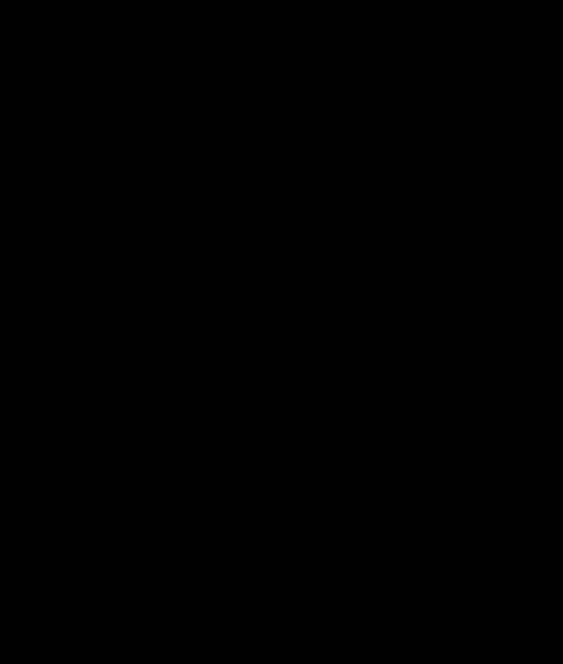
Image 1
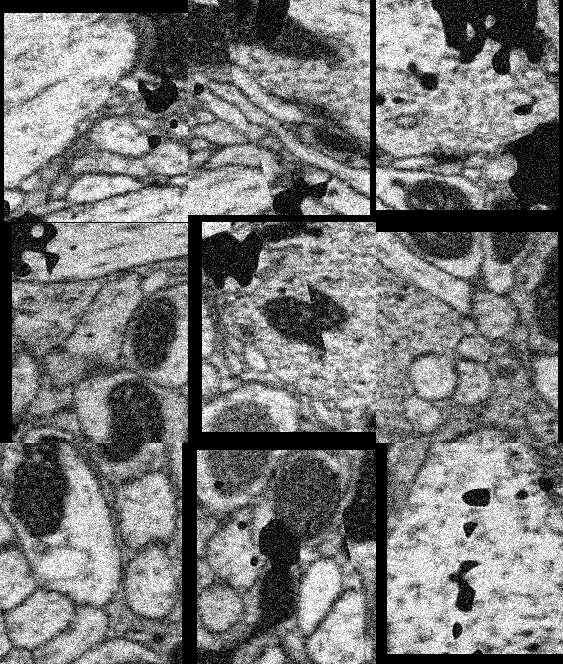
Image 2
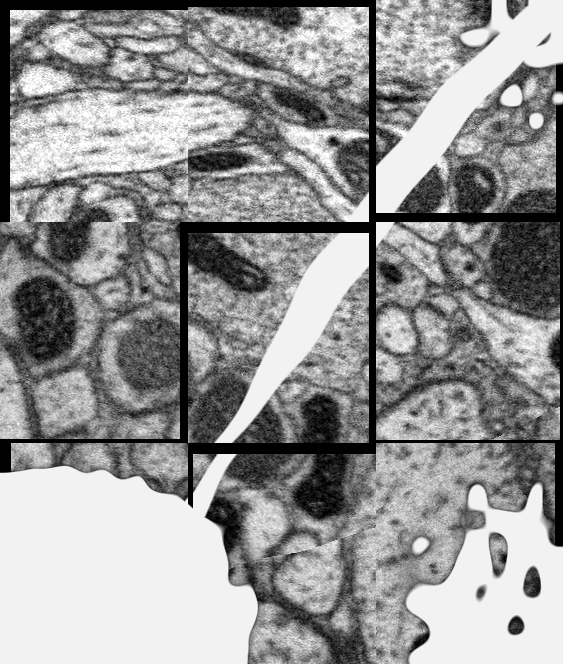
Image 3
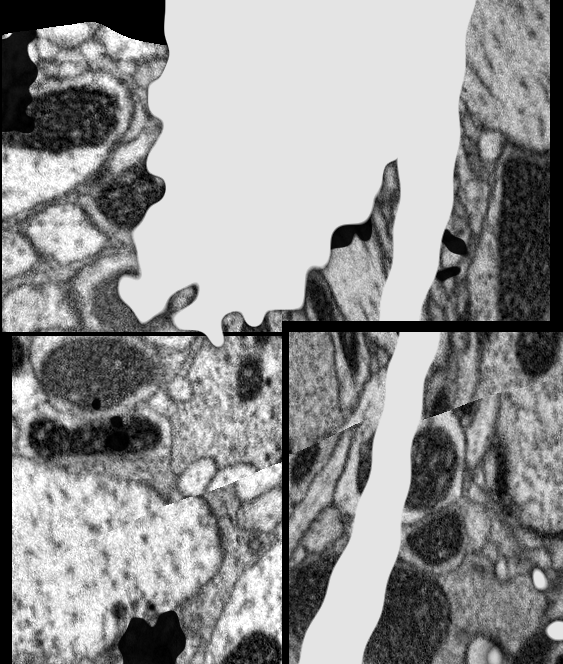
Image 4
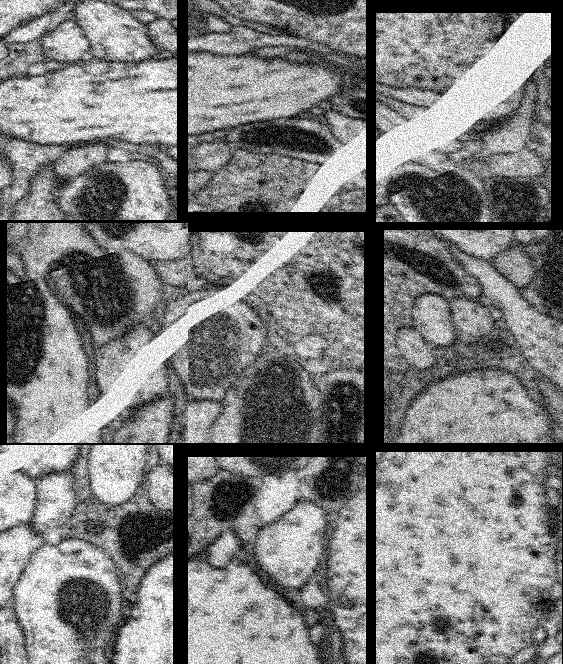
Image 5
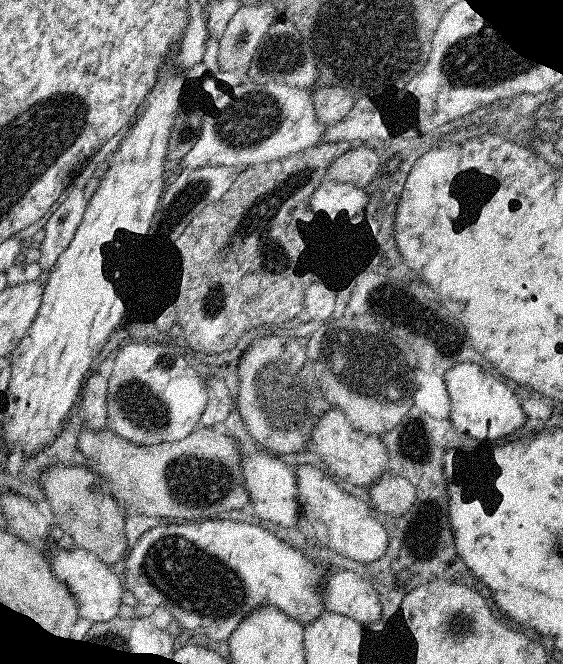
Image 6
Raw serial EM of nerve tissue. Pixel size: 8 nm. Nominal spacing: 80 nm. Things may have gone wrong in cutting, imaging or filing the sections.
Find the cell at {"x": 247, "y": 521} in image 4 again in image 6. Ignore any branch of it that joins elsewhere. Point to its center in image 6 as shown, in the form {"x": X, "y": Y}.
{"x": 358, "y": 166}

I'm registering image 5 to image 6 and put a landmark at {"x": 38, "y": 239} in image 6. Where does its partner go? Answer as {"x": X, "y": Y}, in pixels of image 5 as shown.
{"x": 218, "y": 29}

